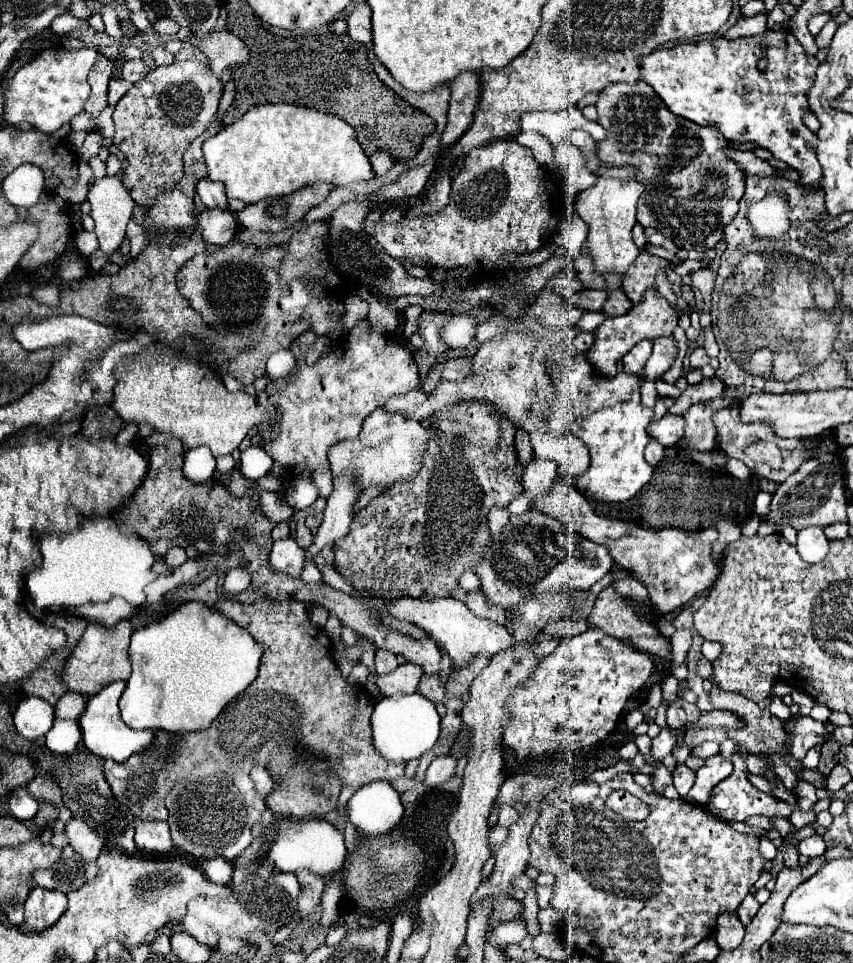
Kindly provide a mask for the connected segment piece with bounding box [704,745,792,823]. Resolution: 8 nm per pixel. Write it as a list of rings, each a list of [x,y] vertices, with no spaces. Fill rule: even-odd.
[[[736,745],[734,755],[730,757],[732,763],[734,763],[734,771],[732,771],[730,777],[726,777],[724,781],[720,781],[720,783],[712,789],[710,799],[704,803],[706,811],[710,811],[714,817],[718,817],[718,819],[722,819],[722,821],[726,821],[726,823],[746,821],[746,819],[752,817],[752,815],[766,815],[766,817],[784,817],[784,819],[788,819],[792,813],[792,809],[788,803],[777,801],[772,795],[768,795],[768,793],[762,793],[760,789],[756,789],[756,787],[748,781],[748,777],[746,777],[746,775],[748,775],[748,767],[746,767],[746,759],[744,759],[744,757],[748,757],[748,755],[750,755],[750,751],[748,751],[744,745]]]

